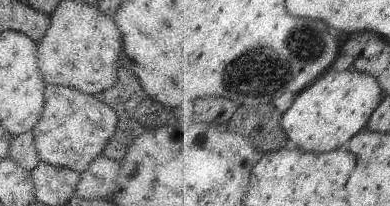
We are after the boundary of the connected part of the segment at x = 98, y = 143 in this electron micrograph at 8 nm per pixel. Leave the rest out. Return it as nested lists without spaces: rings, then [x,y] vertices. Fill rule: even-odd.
[[[46,85],[43,112],[32,130],[39,160],[83,174],[91,162],[102,154],[105,145],[115,134],[117,123],[118,114],[116,110],[95,98],[94,95],[70,86]]]

